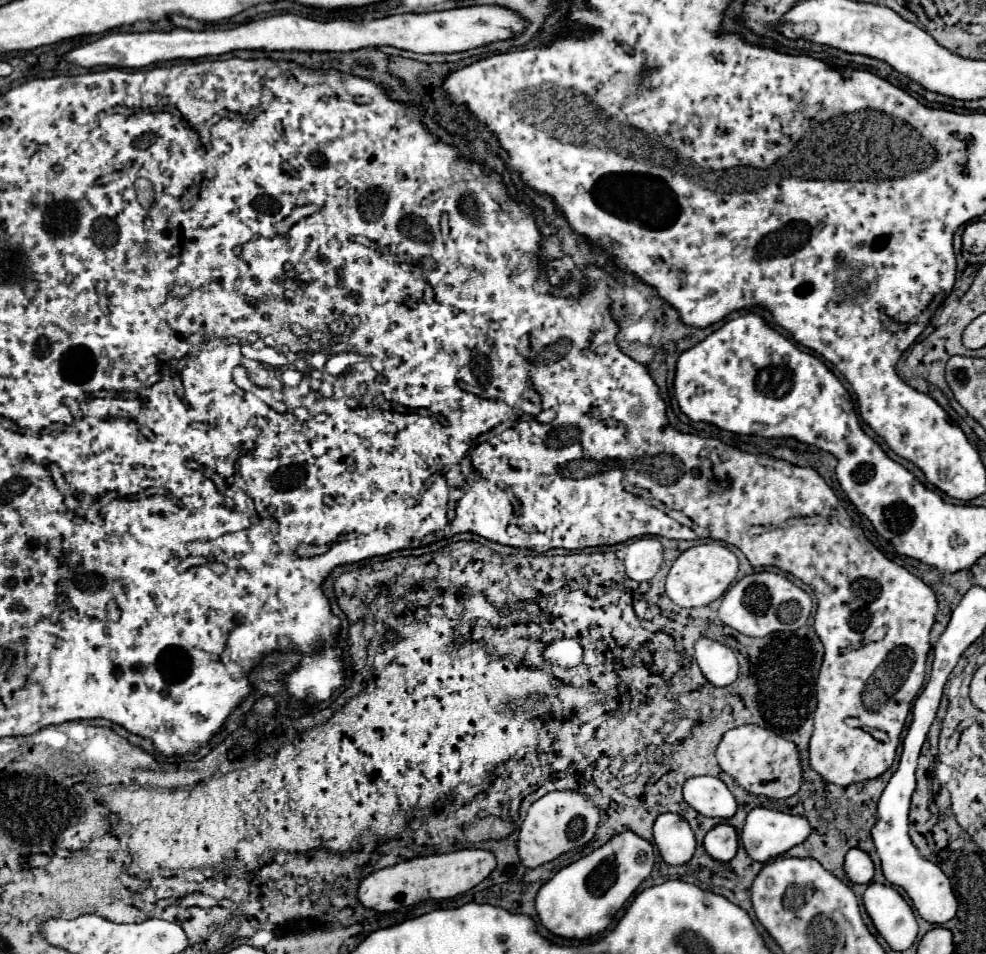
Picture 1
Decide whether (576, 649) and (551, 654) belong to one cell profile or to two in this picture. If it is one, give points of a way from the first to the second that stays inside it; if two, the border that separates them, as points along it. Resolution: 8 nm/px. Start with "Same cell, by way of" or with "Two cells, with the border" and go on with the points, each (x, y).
Same cell, by way of (564, 652)

